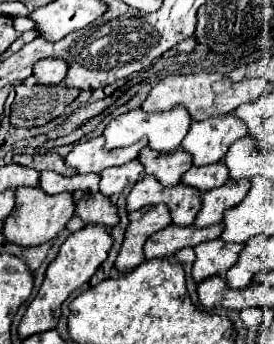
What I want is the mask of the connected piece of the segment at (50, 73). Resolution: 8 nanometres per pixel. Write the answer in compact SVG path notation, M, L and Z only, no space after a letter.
M43 59L43 61L35 63L33 75L43 85L57 85L67 75L67 69L69 69L69 65L63 59Z

